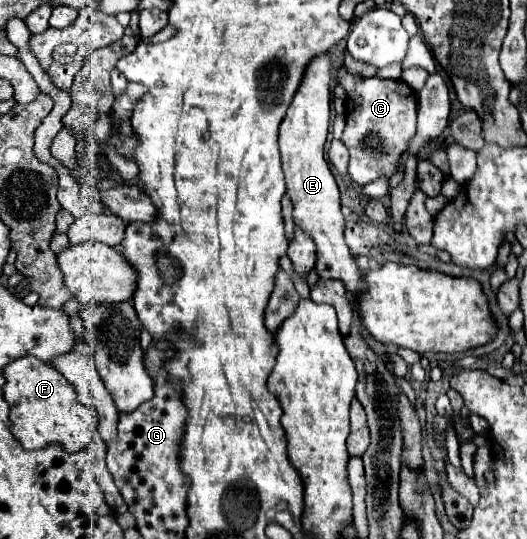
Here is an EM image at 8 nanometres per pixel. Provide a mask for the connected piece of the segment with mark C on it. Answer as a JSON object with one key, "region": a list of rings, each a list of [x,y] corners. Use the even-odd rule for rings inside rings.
{"region":[[[345,66],[337,70],[337,82],[343,86],[347,94],[347,112],[345,112],[345,130],[341,142],[351,152],[349,162],[349,176],[357,184],[367,184],[382,175],[390,178],[399,169],[399,158],[405,152],[409,138],[415,134],[415,120],[417,120],[417,98],[411,86],[403,80],[385,80],[385,78],[361,78],[351,74]],[[367,134],[376,134],[380,139],[380,150],[383,156],[378,159],[368,156],[362,150],[363,138]]]}

